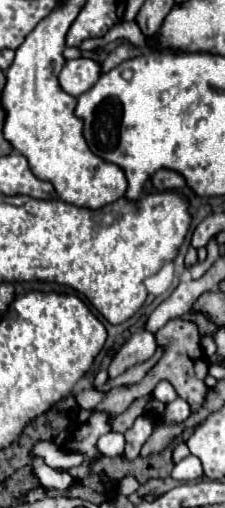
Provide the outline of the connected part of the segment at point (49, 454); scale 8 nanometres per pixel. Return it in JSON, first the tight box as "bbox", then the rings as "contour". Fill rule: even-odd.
{"bbox":[31,442,81,468],"contour":[[[35,442],[31,448],[31,456],[45,462],[51,468],[71,468],[81,464],[81,456],[65,454],[53,442]]]}

